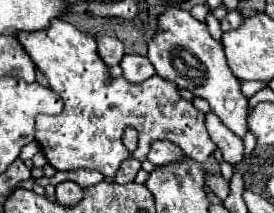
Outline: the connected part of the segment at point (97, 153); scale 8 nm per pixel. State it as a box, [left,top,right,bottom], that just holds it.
[16,19,216,177]

